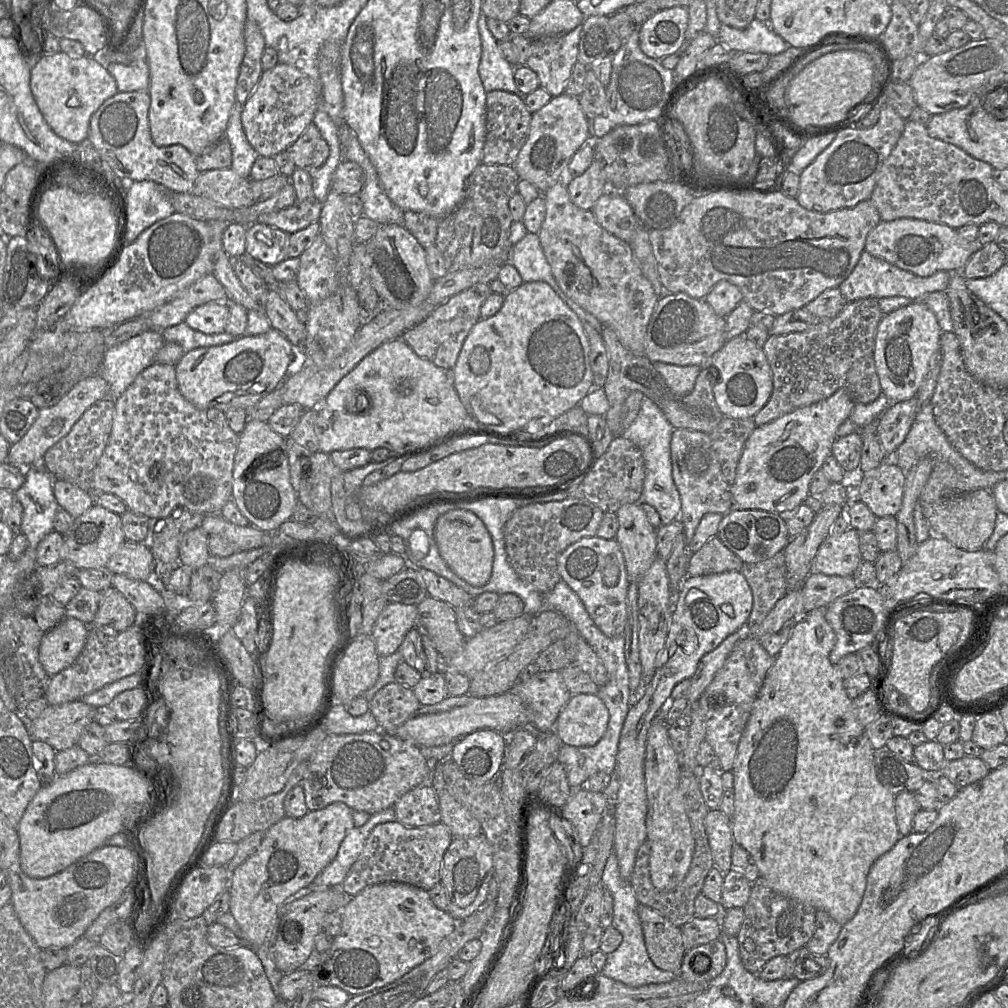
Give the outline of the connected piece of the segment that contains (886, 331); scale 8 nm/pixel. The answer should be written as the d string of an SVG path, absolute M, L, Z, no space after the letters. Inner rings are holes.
M921 300L883 316L876 332L874 360L882 392L888 397L889 404L916 396L933 356L940 351L941 335L936 316Z

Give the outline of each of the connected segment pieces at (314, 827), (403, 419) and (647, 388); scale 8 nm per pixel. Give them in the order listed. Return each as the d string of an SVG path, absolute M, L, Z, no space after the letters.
M334 802L321 810L308 811L301 818L290 818L285 815L284 818L265 831L264 838L256 852L230 875L228 885L229 911L243 932L242 944L248 944L253 949L265 947L280 906L287 898L310 885L334 860L340 844L355 827L352 815L353 810L348 805L343 802Z
M402 339L386 341L367 354L347 375L345 375L329 392L317 409L316 434L319 451L330 454L333 451L342 451L353 448L365 448L373 451L376 448L387 448L389 451L404 451L428 443L429 441L446 434L460 426L476 426L469 416L453 386L453 369L444 370L430 360L418 356Z
M603 326L601 336L608 354L608 374L603 385L609 404L605 420L613 435L621 435L622 406L633 391L641 392L655 403L674 429L689 429L709 434L724 418L712 390L718 377L718 370L711 366L710 361L704 367L700 367L701 370L696 378L693 390L687 395L679 396L669 389L663 377L656 371L653 363L646 355L635 355L624 348L610 327Z

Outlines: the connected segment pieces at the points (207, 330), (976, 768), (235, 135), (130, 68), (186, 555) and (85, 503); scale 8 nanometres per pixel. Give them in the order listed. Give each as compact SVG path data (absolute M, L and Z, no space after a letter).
M208 302L194 308L184 322L192 329L205 334L225 332L229 315L229 303Z
M965 755L961 759L946 762L942 773L960 790L989 774L990 770L980 757Z
M235 103L232 108L225 131L232 152L231 169L241 177L249 178L253 163L259 154L248 142L241 121L243 109L241 103Z
M145 47L135 48L130 54L132 55L133 60L130 65L110 62L105 63L105 68L115 79L119 92L148 91L150 85L150 73Z
M196 527L188 531L179 546L179 563L196 570L207 564L210 552L208 549L208 535Z
M56 479L53 487L59 506L74 518L80 517L95 504L92 492L83 490L70 482Z

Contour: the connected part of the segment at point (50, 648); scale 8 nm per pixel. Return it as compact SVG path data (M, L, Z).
M68 616L45 632L39 647L39 660L48 676L60 673L76 661L88 634L89 625Z

